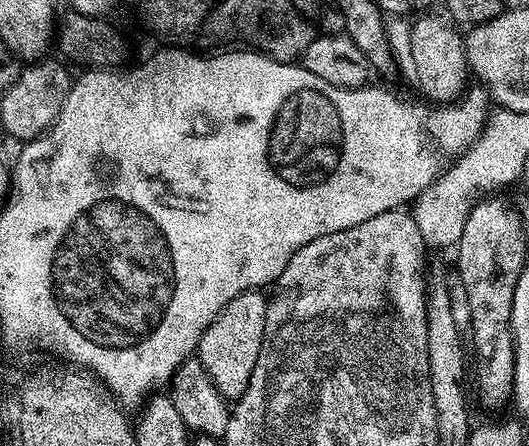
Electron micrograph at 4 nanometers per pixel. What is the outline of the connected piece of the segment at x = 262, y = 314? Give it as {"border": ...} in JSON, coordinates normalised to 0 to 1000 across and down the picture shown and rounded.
{"border":[[[484,648],[444,664],[444,673],[431,677],[412,700],[380,758],[376,805],[397,839],[406,870],[431,897],[446,897],[459,888],[474,852],[474,834],[482,834],[482,816],[490,807],[490,789],[501,760],[509,688],[503,661],[493,659],[499,657]]]}

